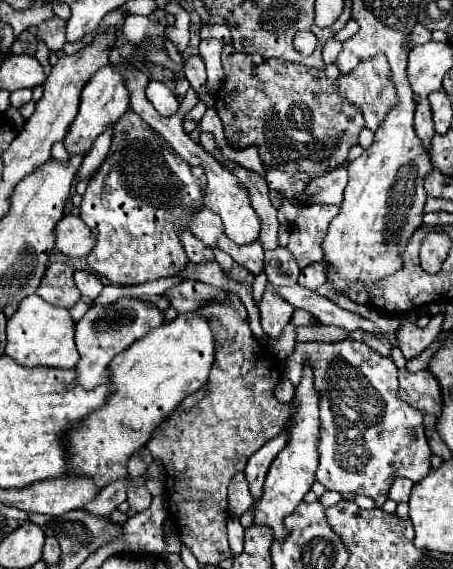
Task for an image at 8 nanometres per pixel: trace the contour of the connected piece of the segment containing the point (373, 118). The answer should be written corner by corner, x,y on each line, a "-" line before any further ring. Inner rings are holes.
378,55
378,59
360,63
350,75
342,75
334,81
338,95
362,109
366,127
372,131
376,131
378,123
390,109
390,103
394,103
394,87
386,83
388,69
386,59

